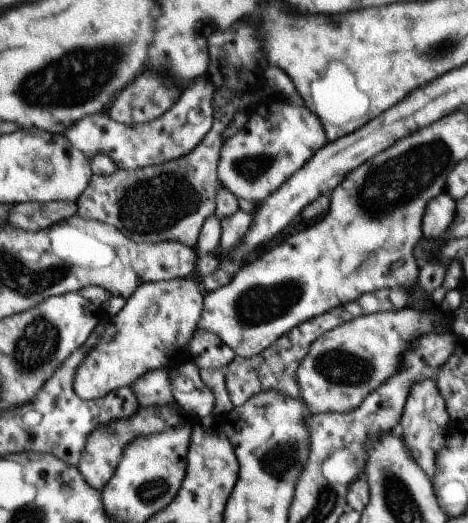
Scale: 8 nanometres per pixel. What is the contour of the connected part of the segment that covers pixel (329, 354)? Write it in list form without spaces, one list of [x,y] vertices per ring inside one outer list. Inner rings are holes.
[[[407,307],[362,315],[316,337],[298,369],[302,399],[315,414],[345,413],[359,408],[369,393],[400,371],[402,353],[410,349],[416,338],[451,331],[449,316],[435,310],[424,312]],[[442,319],[447,324],[442,324]]]

